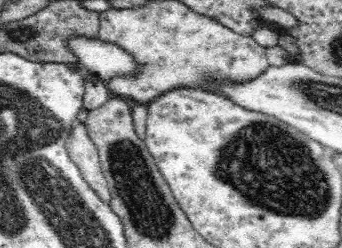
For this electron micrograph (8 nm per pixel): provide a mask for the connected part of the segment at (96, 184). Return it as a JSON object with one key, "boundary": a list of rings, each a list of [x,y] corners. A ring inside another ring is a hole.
{"boundary":[[[76,121],[74,123],[66,141],[66,149],[84,181],[104,202],[109,203],[111,196],[102,172],[99,150],[89,135],[86,122]]]}

